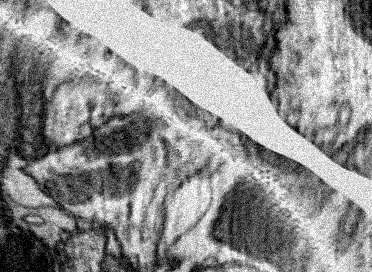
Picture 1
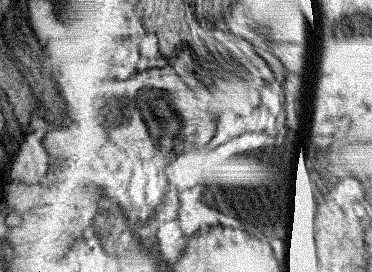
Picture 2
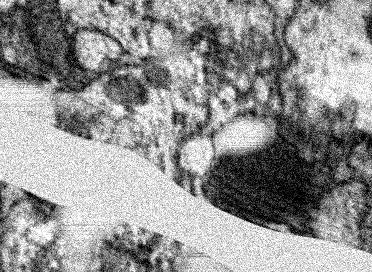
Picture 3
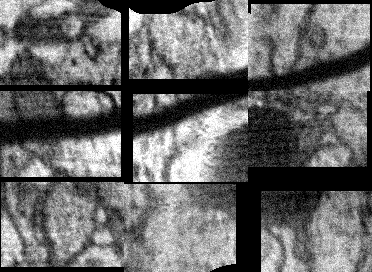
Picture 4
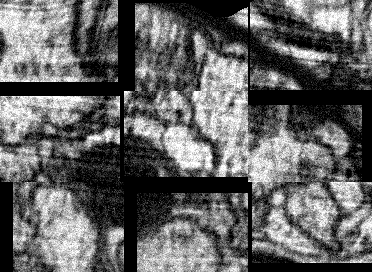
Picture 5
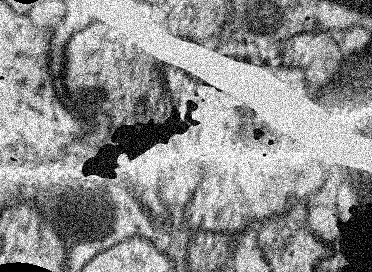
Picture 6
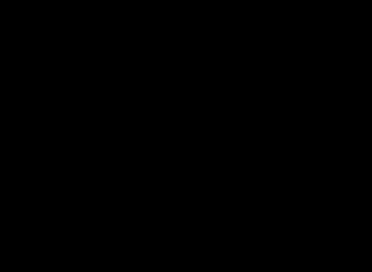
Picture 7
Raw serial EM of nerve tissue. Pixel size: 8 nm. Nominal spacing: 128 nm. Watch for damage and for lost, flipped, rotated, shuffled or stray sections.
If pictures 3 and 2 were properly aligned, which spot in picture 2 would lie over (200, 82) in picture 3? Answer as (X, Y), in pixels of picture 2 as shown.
(204, 98)

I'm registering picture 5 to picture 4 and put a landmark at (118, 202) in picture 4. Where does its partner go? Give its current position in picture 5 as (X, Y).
(259, 188)

